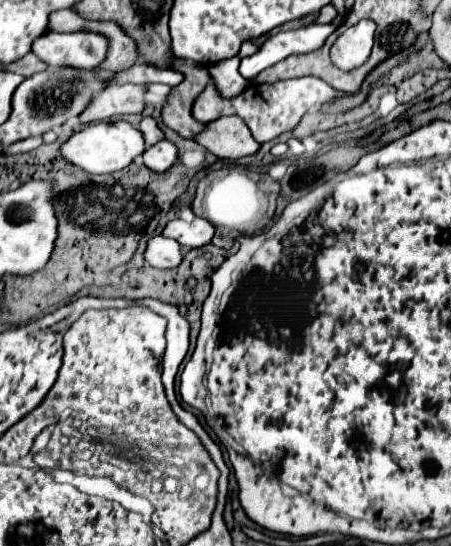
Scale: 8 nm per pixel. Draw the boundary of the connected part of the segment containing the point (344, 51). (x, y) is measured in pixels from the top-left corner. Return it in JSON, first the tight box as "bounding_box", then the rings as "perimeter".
{"bounding_box":[330,19,374,71],"perimeter":[[[362,19],[354,27],[348,28],[334,42],[330,49],[332,62],[345,71],[350,71],[358,65],[362,65],[372,49],[374,43],[374,21]]]}

